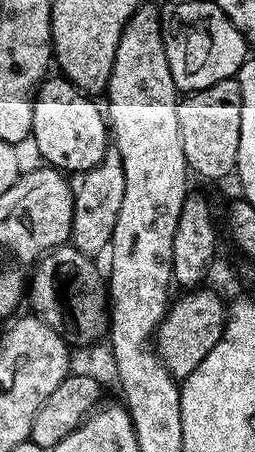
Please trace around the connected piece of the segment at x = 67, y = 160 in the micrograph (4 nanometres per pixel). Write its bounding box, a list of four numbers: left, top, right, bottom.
[31,74,110,174]

